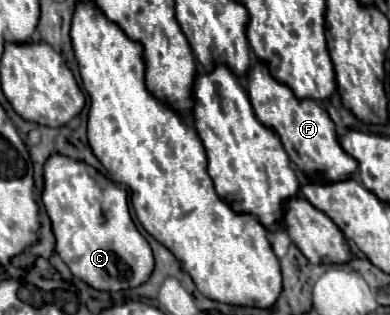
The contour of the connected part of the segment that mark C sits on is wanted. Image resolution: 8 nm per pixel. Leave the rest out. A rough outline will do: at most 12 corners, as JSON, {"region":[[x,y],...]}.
{"region":[[52,154],[42,202],[72,276],[112,292],[154,270],[124,186]]}

